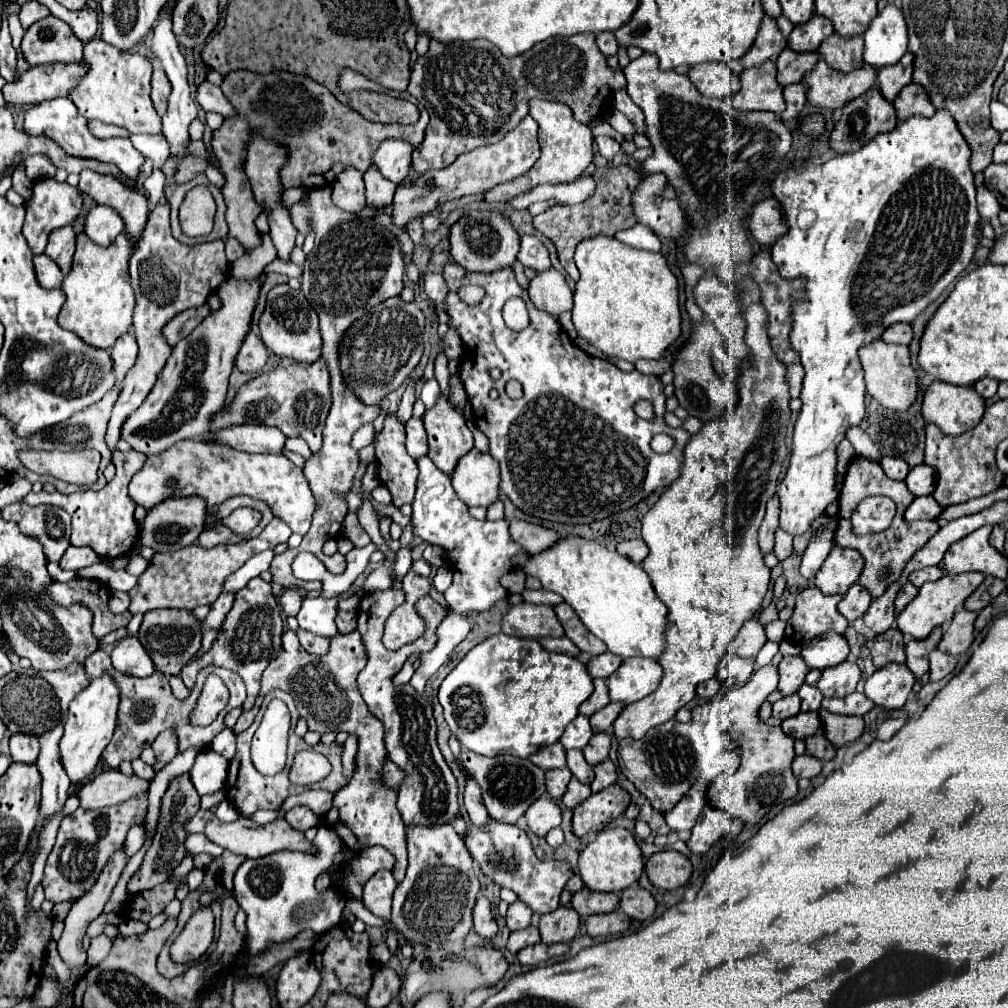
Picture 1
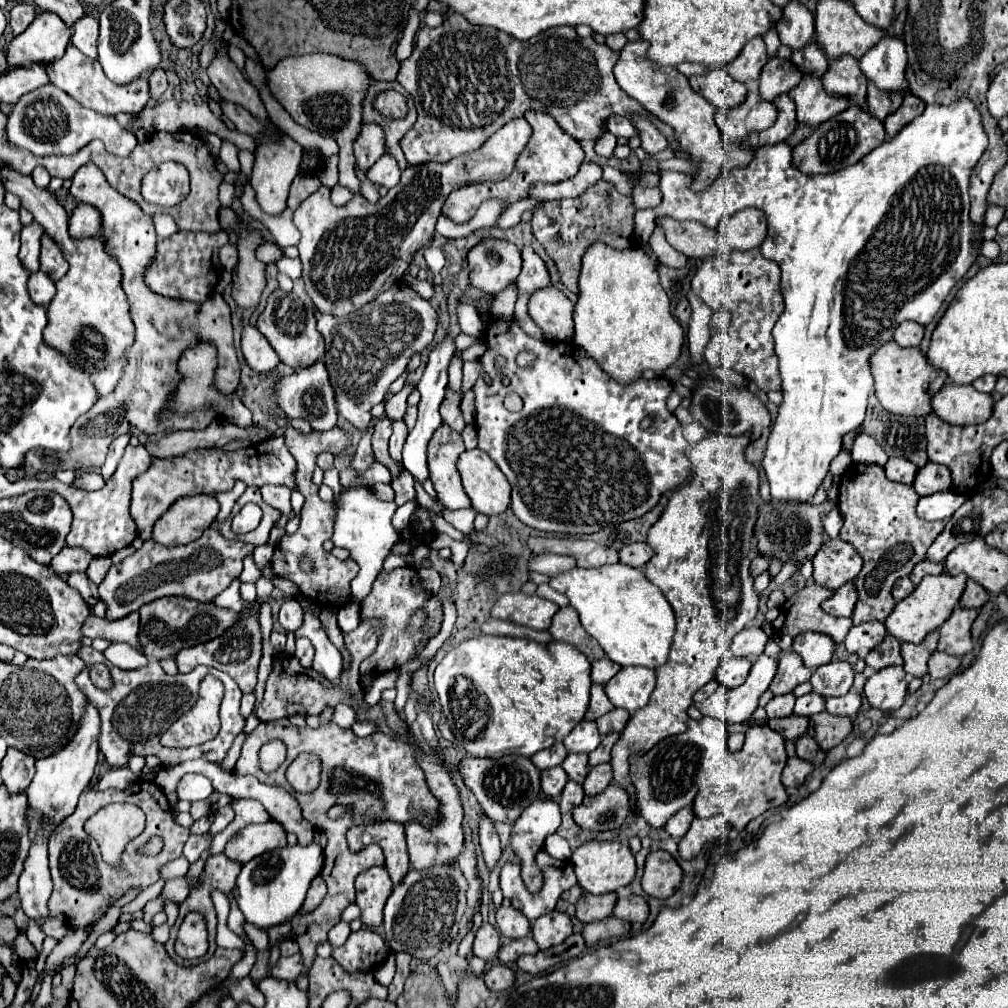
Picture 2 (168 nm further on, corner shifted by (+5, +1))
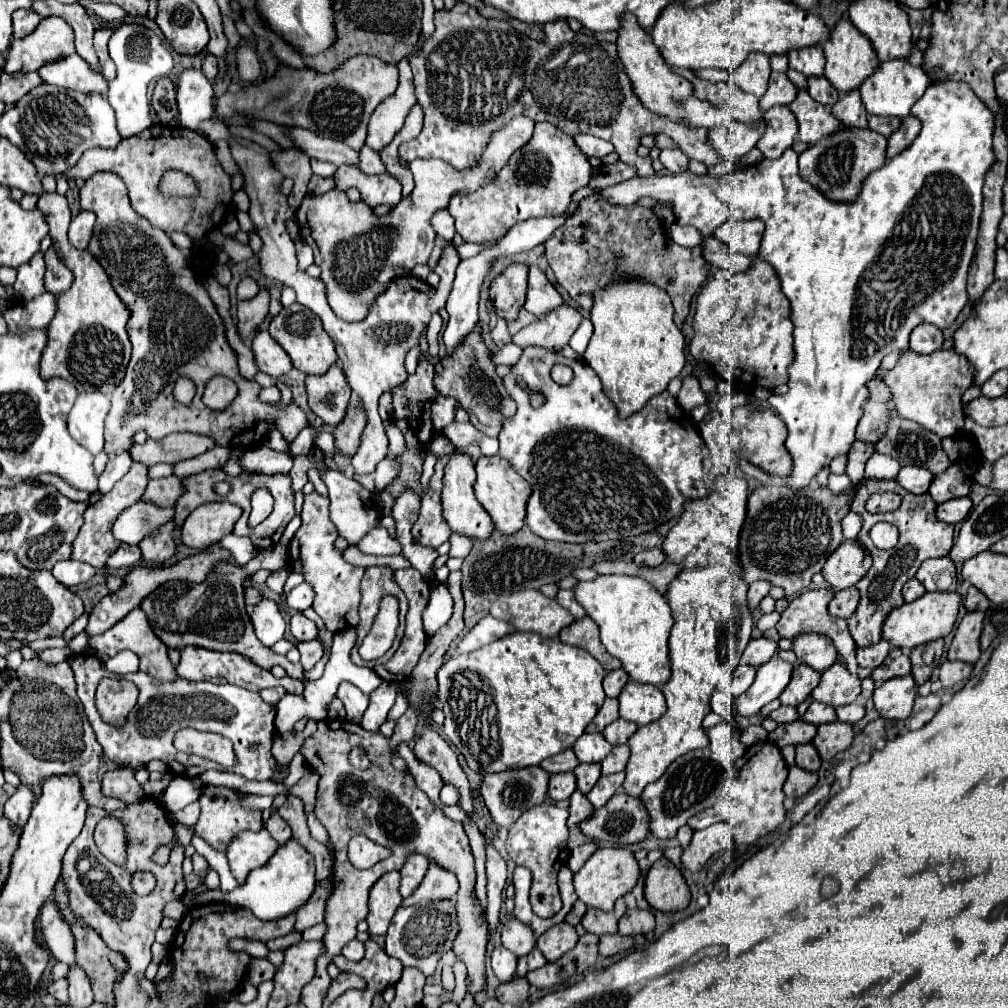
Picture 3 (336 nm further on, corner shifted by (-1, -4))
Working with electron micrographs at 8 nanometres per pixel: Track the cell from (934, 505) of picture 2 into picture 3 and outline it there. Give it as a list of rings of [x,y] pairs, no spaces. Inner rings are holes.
[[[958,497],[958,499],[952,499],[952,501],[940,503],[936,513],[946,523],[960,523],[960,521],[964,521],[968,517],[970,509],[972,509],[970,497]]]

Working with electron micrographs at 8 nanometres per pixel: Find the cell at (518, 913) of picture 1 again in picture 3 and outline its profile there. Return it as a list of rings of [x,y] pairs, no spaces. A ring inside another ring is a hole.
[[[510,917],[502,927],[502,945],[514,955],[522,957],[536,947],[536,939],[534,933],[528,929],[528,925],[520,925],[514,917]]]

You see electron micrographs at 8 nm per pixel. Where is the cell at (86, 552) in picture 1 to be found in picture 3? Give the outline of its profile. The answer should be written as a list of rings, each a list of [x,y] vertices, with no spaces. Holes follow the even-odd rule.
[[[68,559],[68,561],[56,563],[52,573],[54,573],[56,581],[60,581],[62,585],[76,587],[76,585],[88,583],[96,575],[96,569],[92,565],[88,565],[88,563],[80,563],[80,561]]]

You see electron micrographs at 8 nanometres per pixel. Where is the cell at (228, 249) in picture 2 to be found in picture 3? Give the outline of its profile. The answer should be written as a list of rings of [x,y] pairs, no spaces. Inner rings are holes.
[[[244,277],[240,281],[240,285],[238,285],[238,301],[248,301],[248,299],[256,297],[258,291],[260,291],[258,283],[254,279],[250,279],[250,277]]]

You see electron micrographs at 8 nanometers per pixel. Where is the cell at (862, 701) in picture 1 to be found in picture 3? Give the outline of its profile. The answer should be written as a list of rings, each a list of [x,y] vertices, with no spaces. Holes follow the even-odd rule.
[[[850,703],[850,705],[842,705],[836,709],[838,721],[846,721],[846,723],[856,723],[864,717],[864,707],[858,703]]]

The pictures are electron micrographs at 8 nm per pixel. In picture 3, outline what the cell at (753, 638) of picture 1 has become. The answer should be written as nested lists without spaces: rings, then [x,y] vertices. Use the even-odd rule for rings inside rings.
[[[760,637],[760,639],[752,639],[748,643],[748,647],[744,649],[742,653],[742,663],[746,665],[752,665],[752,667],[760,667],[764,665],[768,659],[772,659],[776,655],[776,643],[766,639],[766,637]]]

